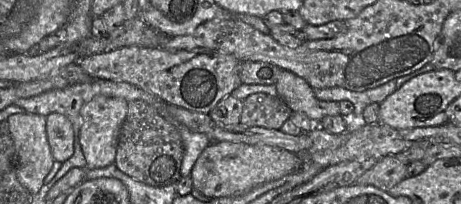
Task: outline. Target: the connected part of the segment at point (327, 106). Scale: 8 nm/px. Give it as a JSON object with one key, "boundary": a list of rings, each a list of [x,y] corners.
{"boundary":[[[282,69],[275,86],[278,97],[293,112],[302,112],[315,123],[325,116],[340,115],[338,102],[319,100],[309,83],[291,71]]]}

